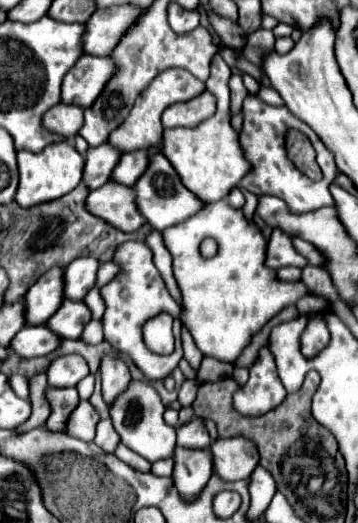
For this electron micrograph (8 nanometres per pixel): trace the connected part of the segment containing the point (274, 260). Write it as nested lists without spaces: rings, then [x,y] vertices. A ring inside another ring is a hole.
[[[275,228],[269,238],[267,266],[273,270],[279,270],[283,266],[299,266],[299,268],[307,266],[307,260],[293,248],[293,236],[283,232],[281,228]]]

